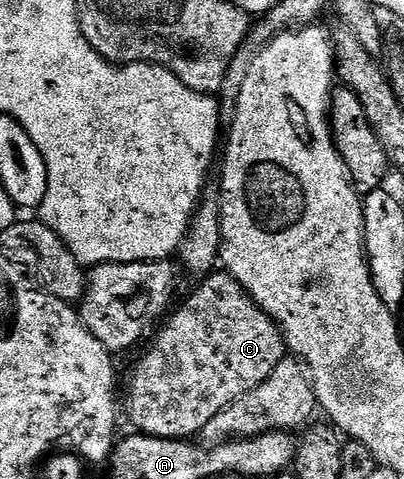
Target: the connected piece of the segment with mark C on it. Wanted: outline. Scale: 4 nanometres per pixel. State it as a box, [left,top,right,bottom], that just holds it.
[124,271,288,440]

